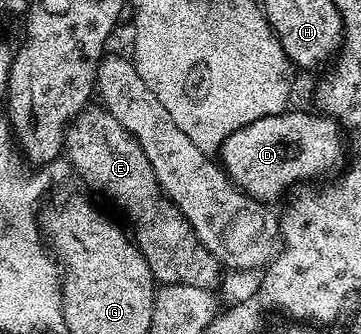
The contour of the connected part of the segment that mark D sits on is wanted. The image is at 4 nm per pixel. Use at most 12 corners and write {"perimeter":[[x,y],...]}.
{"perimeter":[[282,114],[218,151],[233,186],[276,204],[345,161],[335,118]]}

